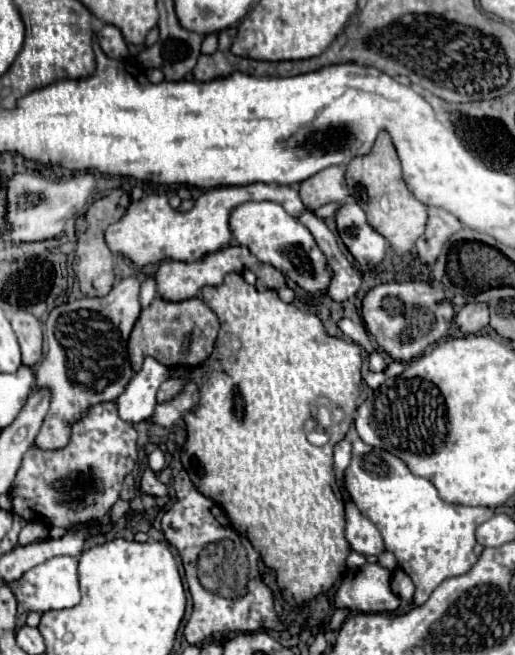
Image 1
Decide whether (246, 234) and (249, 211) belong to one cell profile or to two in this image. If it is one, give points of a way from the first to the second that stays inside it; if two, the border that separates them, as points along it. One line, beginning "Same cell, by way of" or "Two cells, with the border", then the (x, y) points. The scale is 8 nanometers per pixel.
Same cell, by way of (250, 223)

